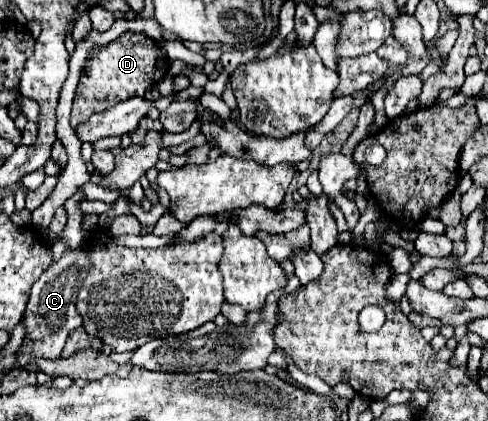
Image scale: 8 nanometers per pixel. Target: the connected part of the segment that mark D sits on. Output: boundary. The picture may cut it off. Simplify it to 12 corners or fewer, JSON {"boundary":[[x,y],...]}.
{"boundary":[[126,31],[94,49],[72,127],[142,97],[168,73],[164,49]]}

